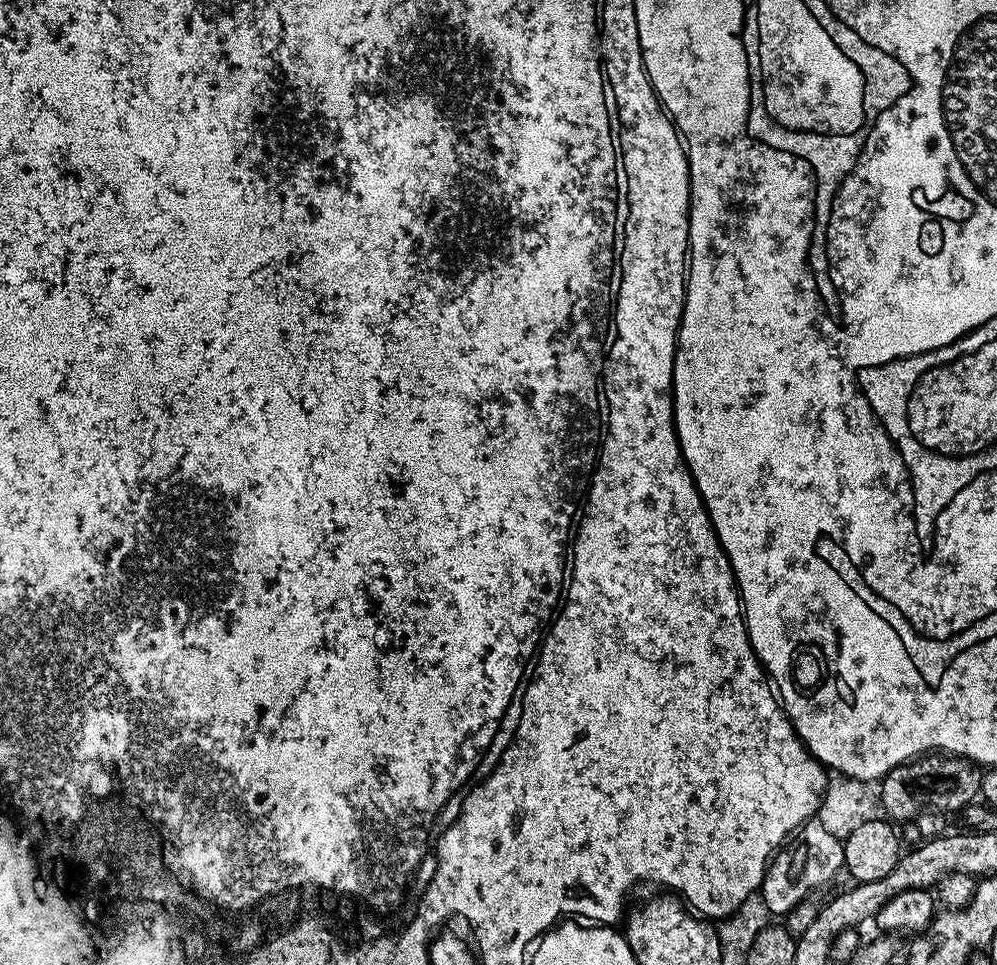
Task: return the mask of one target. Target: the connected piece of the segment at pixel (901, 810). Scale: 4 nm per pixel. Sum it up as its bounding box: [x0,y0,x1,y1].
[879,754,981,821]

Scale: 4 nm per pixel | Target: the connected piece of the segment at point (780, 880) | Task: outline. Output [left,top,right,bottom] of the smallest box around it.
[759,818,844,918]

